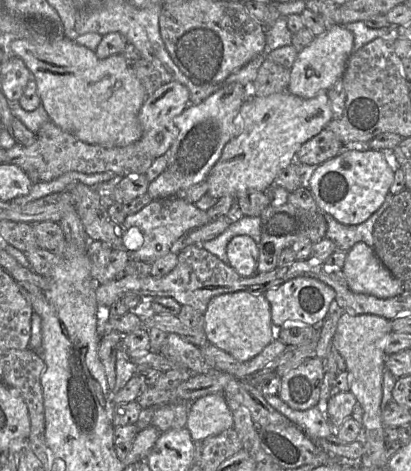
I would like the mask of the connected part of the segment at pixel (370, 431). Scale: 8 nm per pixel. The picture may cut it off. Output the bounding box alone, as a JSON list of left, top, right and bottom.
[332,311,392,453]

